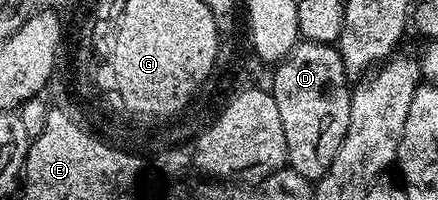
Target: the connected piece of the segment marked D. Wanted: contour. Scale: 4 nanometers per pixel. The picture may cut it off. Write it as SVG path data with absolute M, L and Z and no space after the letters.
M308 41L298 42L297 46L276 64L273 75L273 87L271 86L271 94L275 97L275 106L279 108L279 118L283 120L283 137L287 137L287 163L288 166L295 169L295 173L303 173L303 177L314 181L323 177L323 173L327 173L327 169L331 169L331 161L335 161L335 153L339 153L339 145L343 145L343 137L347 137L347 125L351 121L351 76L345 72L343 65L343 57L340 50L331 43L310 43Z

